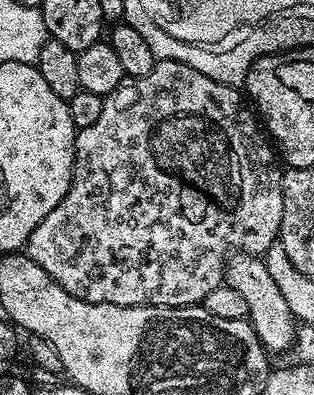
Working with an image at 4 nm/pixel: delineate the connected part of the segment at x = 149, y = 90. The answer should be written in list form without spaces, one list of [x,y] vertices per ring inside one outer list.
[[[160,59],[152,62],[152,64],[152,67],[140,79],[128,78],[116,91],[105,96],[102,100],[103,108],[100,109],[99,116],[88,127],[80,126],[76,130],[75,164],[71,170],[71,184],[69,185],[69,189],[65,193],[63,200],[53,209],[53,213],[49,213],[34,227],[25,244],[25,254],[33,261],[37,261],[37,265],[41,265],[41,269],[45,269],[45,273],[49,273],[49,277],[53,277],[53,281],[57,281],[57,285],[61,285],[61,289],[65,289],[65,293],[69,293],[81,301],[108,303],[109,305],[125,305],[126,307],[194,307],[202,304],[203,299],[208,297],[213,289],[217,289],[225,283],[227,261],[232,253],[263,257],[279,238],[281,217],[283,216],[283,171],[281,170],[280,160],[277,158],[276,148],[273,146],[272,140],[265,134],[264,128],[261,126],[256,112],[249,106],[248,100],[236,88],[230,87],[229,85],[221,85],[221,81],[213,81],[212,78],[205,77],[205,73],[197,73],[197,69],[193,69],[181,61]]]

